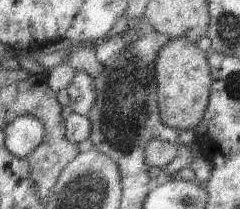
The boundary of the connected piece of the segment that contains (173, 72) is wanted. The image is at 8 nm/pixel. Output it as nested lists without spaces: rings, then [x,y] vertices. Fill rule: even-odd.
[[[189,38],[167,40],[156,58],[156,76],[159,84],[160,116],[172,128],[196,130],[204,120],[211,99],[213,78],[207,53]]]

